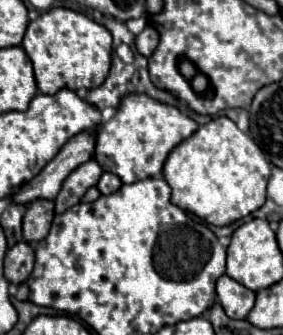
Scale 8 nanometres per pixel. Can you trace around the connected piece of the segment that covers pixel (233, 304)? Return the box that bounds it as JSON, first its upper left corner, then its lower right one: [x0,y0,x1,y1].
[217,275,255,319]

